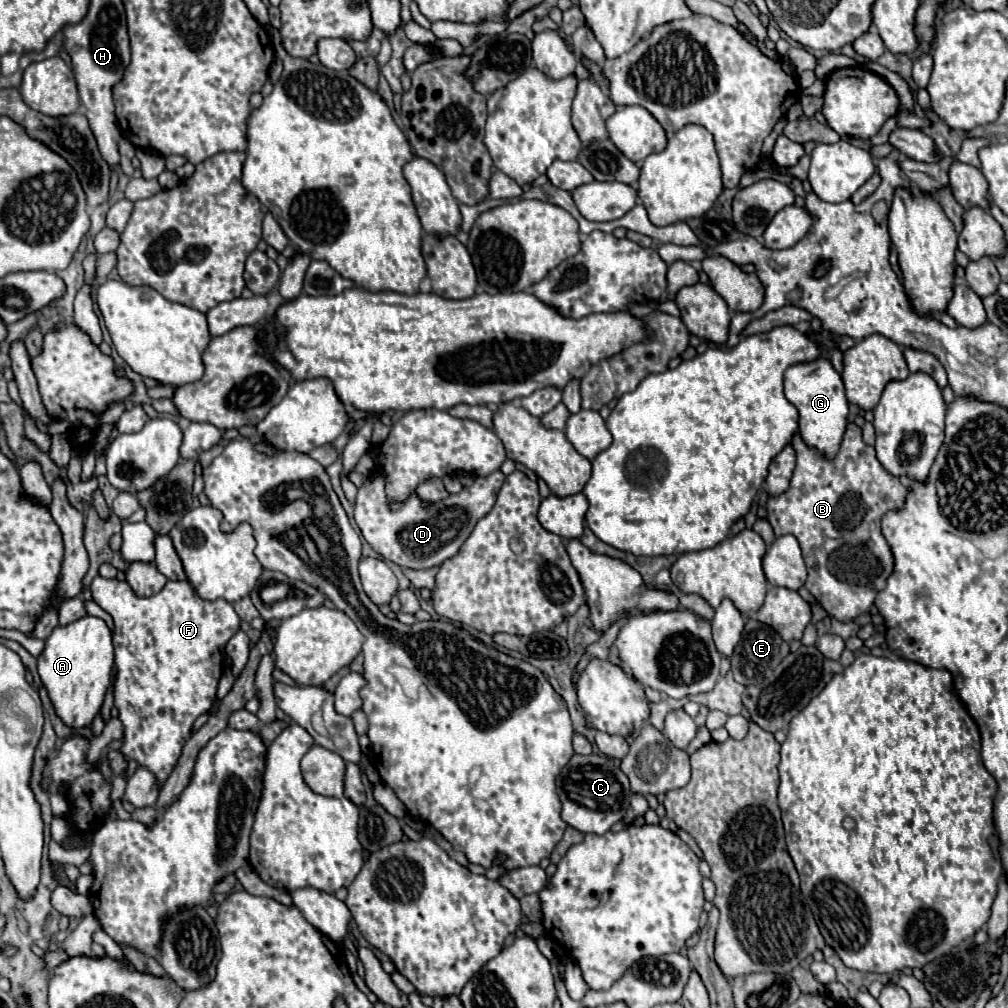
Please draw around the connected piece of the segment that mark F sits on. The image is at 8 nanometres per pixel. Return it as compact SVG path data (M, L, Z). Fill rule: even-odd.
M97 576L93 582L91 582L91 592L93 592L93 600L113 616L115 620L115 634L113 634L113 644L115 644L115 666L117 666L117 676L115 676L115 706L119 708L119 720L123 722L125 726L125 742L121 746L121 752L125 754L127 760L135 760L139 766L145 766L149 768L155 776L157 776L157 782L163 784L167 780L167 776L171 774L171 768L177 764L177 758L179 758L179 752L183 748L183 744L189 740L191 736L191 726L193 722L205 714L211 706L213 706L213 698L215 698L215 692L217 692L217 684L219 684L219 678L221 678L221 668L223 668L223 648L227 644L227 640L239 630L239 624L241 624L241 618L237 616L237 612L233 610L233 606L227 602L227 600L215 600L215 602L207 602L203 598L199 598L199 594L191 588L191 584L187 580L169 580L161 592L157 592L155 596L147 596L147 598L141 598L137 596L131 586L125 582L125 580L117 580L117 578L101 578Z

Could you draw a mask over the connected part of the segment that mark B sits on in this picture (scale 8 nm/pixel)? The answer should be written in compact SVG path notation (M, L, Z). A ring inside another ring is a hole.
M853 422L847 424L839 452L831 460L827 460L817 448L803 444L799 432L793 436L791 444L797 452L797 466L787 492L779 496L769 496L767 520L773 526L775 536L793 534L797 538L809 572L805 580L805 588L815 596L815 600L825 608L829 616L841 622L851 622L859 614L869 612L869 608L875 602L875 592L885 588L885 582L893 572L893 556L881 534L881 516L887 510L895 510L903 504L907 488L899 482L899 478L891 476L879 464L875 456L875 448L863 442L861 428Z

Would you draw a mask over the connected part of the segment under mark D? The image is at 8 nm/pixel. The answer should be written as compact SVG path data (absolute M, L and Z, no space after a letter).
M495 470L489 476L475 478L475 482L463 488L457 494L449 494L447 498L427 504L417 492L413 492L407 500L399 504L397 510L391 510L389 498L385 494L385 478L381 474L367 476L365 484L357 492L355 500L355 522L361 528L363 538L385 558L403 568L433 568L441 566L447 558L455 556L461 544L469 538L475 524L493 508L497 492L503 484L505 476L501 470Z

